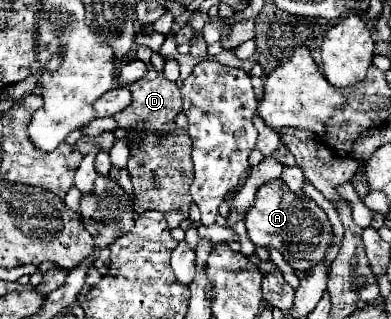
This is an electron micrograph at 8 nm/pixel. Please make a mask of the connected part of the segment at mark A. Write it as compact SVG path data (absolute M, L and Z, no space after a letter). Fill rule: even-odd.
M270 180L264 186L260 186L260 190L256 192L252 208L248 208L248 212L246 212L244 222L248 228L248 236L256 246L266 246L266 248L274 246L274 248L282 250L284 258L296 270L308 270L308 268L312 268L312 264L320 262L320 256L324 254L324 248L328 246L328 232L332 230L332 224L328 222L328 216L324 214L324 210L318 206L312 206L312 200L310 200L310 208L302 210L298 196L292 192L286 192L284 180Z

